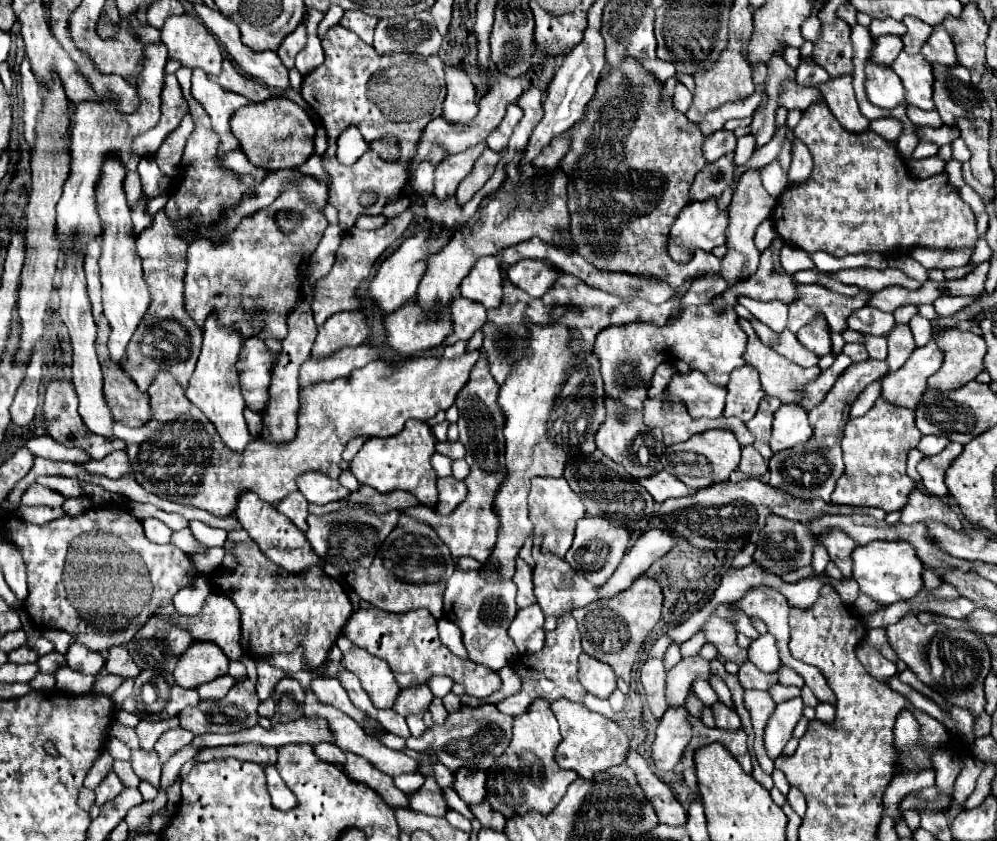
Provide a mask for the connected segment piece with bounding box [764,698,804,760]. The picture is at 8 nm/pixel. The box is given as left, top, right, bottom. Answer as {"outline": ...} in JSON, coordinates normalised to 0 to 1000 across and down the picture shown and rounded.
{"outline":[[[794,830],[784,837],[778,837],[776,847],[772,849],[766,868],[766,887],[774,904],[784,899],[784,889],[794,878],[794,868],[804,854],[804,842],[804,830]]]}

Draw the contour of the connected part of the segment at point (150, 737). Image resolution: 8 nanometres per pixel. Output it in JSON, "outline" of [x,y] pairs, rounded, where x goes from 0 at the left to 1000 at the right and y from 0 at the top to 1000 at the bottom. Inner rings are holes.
{"outline":[[[166,854],[166,856],[140,856],[136,863],[136,873],[140,878],[140,889],[152,892],[156,880],[166,870],[177,866],[181,859],[179,854]]]}

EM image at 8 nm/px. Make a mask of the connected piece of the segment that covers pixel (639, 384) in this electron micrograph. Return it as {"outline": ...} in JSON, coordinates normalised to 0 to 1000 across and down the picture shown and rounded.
{"outline":[[[704,361],[698,366],[688,366],[680,380],[664,390],[646,383],[612,388],[600,397],[596,419],[602,426],[602,440],[604,440],[608,468],[612,468],[612,473],[620,473],[620,478],[632,483],[632,488],[644,490],[644,483],[650,476],[648,459],[652,459],[652,449],[658,435],[668,430],[670,423],[672,428],[686,428],[694,440],[702,440],[704,445],[708,445],[712,454],[720,459],[728,459],[732,442],[748,433],[744,426],[748,416],[748,407],[750,400],[740,388],[740,373],[734,366],[720,371],[716,361]]]}

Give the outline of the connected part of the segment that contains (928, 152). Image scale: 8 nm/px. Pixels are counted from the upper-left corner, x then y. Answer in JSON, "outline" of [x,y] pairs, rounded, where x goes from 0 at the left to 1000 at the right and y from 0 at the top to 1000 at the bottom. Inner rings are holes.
{"outline":[[[925,166],[925,169],[921,171],[921,176],[917,178],[917,185],[915,185],[915,188],[931,188],[931,185],[939,185],[941,178],[943,178],[941,171],[931,169],[931,166]]]}

